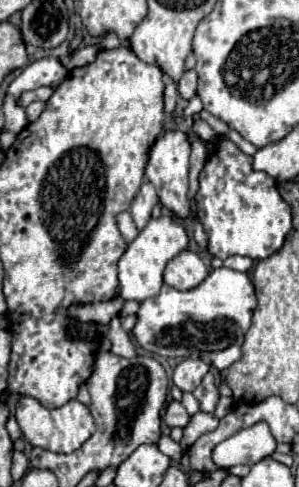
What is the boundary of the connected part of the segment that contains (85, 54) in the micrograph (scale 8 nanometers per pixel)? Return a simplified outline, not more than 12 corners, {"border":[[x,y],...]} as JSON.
{"border":[[97,45],[78,49],[64,65],[68,69],[82,67],[96,59]]}

